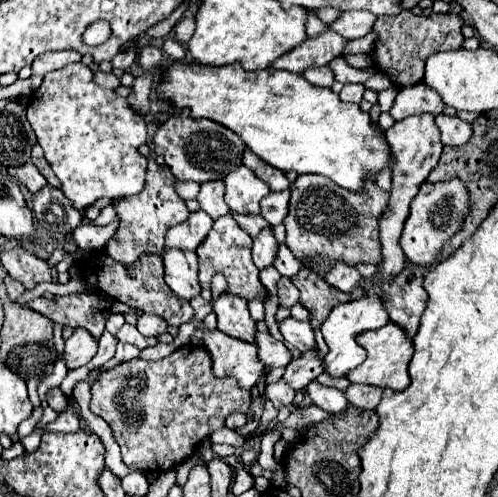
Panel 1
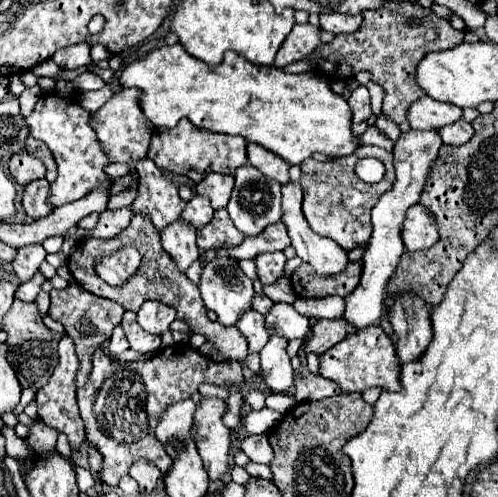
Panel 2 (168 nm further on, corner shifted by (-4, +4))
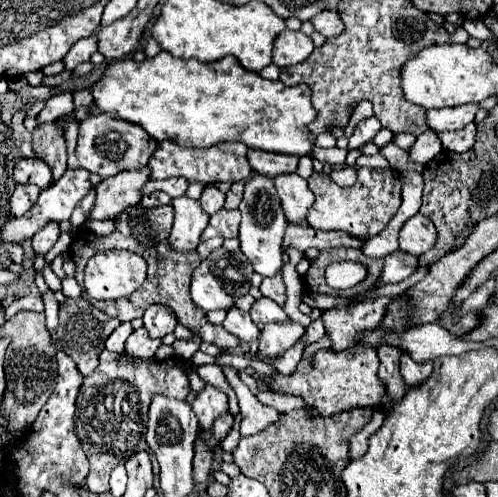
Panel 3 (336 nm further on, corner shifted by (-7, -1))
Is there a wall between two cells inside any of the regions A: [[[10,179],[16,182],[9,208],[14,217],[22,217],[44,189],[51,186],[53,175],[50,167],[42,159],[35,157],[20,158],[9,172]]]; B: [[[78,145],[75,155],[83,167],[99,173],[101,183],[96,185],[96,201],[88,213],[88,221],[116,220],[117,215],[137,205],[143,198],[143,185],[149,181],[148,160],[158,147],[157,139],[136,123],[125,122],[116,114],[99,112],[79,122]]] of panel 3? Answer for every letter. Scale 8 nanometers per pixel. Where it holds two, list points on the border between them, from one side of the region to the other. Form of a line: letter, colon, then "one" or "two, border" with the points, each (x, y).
A: two, border (16, 184), (34, 183), (42, 190)
B: two, border (146, 167), (121, 170), (102, 180)

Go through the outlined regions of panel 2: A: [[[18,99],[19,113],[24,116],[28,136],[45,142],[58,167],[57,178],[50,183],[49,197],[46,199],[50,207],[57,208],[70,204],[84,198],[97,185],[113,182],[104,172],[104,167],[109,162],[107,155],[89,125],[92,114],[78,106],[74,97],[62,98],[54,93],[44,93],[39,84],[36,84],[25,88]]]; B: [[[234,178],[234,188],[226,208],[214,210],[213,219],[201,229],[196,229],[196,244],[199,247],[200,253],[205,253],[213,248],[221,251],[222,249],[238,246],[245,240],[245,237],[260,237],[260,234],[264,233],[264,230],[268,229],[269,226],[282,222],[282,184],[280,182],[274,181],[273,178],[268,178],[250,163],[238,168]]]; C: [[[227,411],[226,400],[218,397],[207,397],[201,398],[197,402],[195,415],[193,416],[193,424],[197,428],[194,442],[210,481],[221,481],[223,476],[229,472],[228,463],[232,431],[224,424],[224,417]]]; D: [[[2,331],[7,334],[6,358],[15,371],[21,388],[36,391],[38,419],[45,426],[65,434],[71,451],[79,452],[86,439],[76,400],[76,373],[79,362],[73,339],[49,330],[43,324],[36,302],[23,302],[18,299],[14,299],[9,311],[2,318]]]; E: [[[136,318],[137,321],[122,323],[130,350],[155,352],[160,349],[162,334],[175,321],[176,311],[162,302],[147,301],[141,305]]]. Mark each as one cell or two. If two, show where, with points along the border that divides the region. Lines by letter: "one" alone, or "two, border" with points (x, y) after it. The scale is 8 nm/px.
A: two, border (44, 93), (34, 106), (24, 118)
B: two, border (226, 208), (232, 223), (246, 236)
C: one
D: two, border (62, 335), (56, 346), (57, 363), (46, 383), (36, 391)
E: two, border (135, 321), (149, 333), (160, 337)

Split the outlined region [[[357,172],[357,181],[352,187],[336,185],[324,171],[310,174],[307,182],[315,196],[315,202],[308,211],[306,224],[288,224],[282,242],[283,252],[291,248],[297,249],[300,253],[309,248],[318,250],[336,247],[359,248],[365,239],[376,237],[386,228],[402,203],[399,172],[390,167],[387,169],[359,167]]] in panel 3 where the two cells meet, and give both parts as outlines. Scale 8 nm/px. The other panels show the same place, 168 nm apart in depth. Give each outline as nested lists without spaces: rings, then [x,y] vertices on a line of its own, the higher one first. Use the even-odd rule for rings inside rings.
[[[359,167],[357,181],[352,187],[340,187],[324,171],[310,174],[308,187],[315,196],[313,207],[308,211],[306,225],[317,231],[343,231],[365,241],[376,237],[386,228],[402,203],[399,172],[390,167]]]
[[[288,224],[282,242],[282,249],[283,252],[287,252],[294,248],[300,253],[304,253],[309,248],[318,250],[336,247],[359,248],[363,242],[363,240],[347,235],[343,231],[317,231],[317,229],[306,224]]]

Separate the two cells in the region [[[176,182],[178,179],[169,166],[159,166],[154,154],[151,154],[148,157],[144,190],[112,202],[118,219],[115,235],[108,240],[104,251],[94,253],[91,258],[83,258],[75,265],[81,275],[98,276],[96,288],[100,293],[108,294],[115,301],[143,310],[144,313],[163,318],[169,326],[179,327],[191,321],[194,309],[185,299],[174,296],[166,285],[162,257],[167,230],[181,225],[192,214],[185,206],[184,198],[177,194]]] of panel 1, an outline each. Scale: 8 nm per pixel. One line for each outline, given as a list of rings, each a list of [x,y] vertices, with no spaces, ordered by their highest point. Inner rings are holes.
[[[151,154],[148,157],[144,190],[112,202],[117,214],[118,226],[115,229],[115,235],[108,240],[104,247],[104,253],[110,261],[130,265],[136,262],[141,254],[163,254],[167,230],[172,229],[172,226],[181,225],[192,214],[185,206],[184,198],[177,194],[176,182],[178,179],[175,178],[169,166],[166,164],[159,166],[154,154]]]
[[[104,251],[94,253],[91,258],[83,258],[75,263],[81,275],[94,274],[98,276],[96,288],[100,293],[108,294],[115,301],[125,303],[125,305],[143,310],[144,313],[154,314],[165,319],[169,326],[181,326],[190,322],[194,317],[194,309],[188,301],[174,296],[166,285],[164,279],[164,264],[162,255],[141,254],[136,262],[130,265],[123,265],[120,262],[110,261]]]

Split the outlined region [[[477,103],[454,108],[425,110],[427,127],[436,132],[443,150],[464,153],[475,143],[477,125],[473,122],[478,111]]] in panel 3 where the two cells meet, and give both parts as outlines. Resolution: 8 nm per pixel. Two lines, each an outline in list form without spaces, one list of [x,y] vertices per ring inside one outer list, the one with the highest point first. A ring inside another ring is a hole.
[[[470,103],[454,108],[425,110],[427,127],[436,134],[463,129],[474,121],[478,109],[477,103]]]
[[[472,122],[463,129],[440,133],[438,137],[443,150],[464,153],[474,146],[476,133],[477,125]]]

